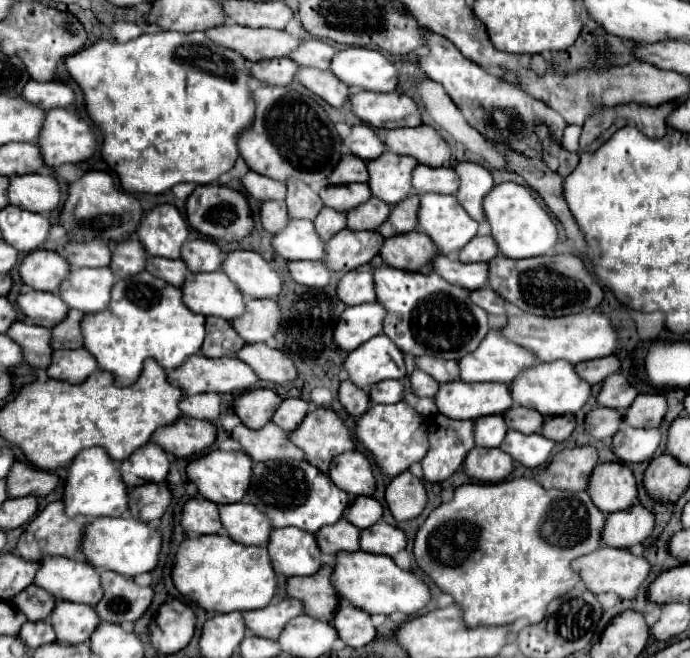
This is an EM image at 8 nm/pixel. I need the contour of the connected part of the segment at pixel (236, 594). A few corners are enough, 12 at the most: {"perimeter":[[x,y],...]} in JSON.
{"perimeter":[[185,539],[173,581],[217,613],[277,597],[267,547]]}

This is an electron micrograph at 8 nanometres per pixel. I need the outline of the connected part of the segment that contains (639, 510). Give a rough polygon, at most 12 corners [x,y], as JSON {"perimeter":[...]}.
{"perimeter":[[635,503],[607,515],[603,543],[629,549],[651,537],[655,515]]}

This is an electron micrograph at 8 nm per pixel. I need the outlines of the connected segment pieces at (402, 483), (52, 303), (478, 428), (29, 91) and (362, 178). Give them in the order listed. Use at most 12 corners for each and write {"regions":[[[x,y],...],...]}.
{"regions":[[[393,477],[385,501],[397,521],[415,519],[427,505],[421,479]],[[25,289],[17,299],[35,325],[53,329],[67,317],[57,293]],[[503,415],[479,417],[475,441],[483,447],[499,447],[507,435]],[[35,81],[23,99],[43,109],[71,107],[75,95],[61,81]],[[355,155],[331,173],[331,185],[367,183],[367,161]]]}

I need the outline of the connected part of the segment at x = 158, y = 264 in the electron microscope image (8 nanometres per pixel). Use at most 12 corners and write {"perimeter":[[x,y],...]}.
{"perimeter":[[149,257],[147,271],[181,287],[187,275],[183,259]]}

